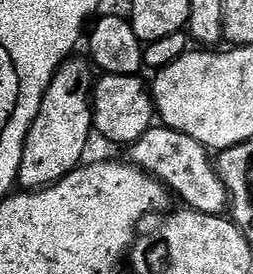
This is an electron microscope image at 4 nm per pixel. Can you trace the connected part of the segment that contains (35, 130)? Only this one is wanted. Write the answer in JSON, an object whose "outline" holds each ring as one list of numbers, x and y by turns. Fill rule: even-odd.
{"outline":[[67,58,55,70,49,89,45,89,41,109,25,137,17,180,20,188,51,187,84,162,87,142,93,136,93,88,97,79,91,76,93,67,86,58,75,58]]}

